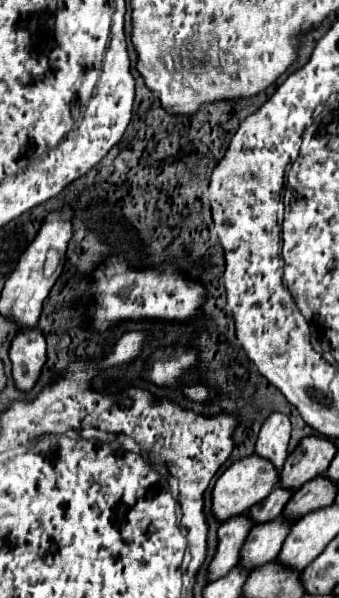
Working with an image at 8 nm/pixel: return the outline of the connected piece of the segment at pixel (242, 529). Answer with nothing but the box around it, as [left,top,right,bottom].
[208,514,254,582]

